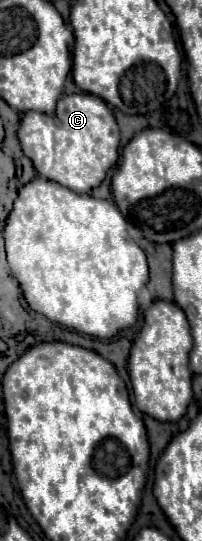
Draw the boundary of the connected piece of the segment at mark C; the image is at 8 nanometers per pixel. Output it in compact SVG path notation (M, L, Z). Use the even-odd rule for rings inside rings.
M64 94L54 114L44 114L30 110L22 116L18 128L20 146L24 146L24 156L28 156L40 176L58 182L78 194L88 194L92 188L100 186L106 172L118 162L120 128L110 106L94 94Z

